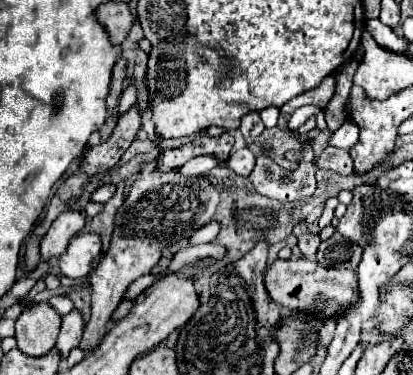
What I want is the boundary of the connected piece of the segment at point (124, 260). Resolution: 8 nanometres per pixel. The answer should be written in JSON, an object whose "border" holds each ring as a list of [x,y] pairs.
{"border":[[[157,159],[143,167],[137,183],[133,185],[129,197],[117,213],[111,247],[91,275],[93,309],[91,319],[85,325],[85,335],[79,343],[79,349],[85,353],[93,353],[93,349],[107,335],[111,315],[123,301],[129,285],[141,275],[151,273],[153,265],[161,259],[161,249],[165,249],[169,243],[161,243],[155,237],[171,237],[171,243],[181,241],[181,245],[187,247],[187,241],[195,233],[195,229],[209,223],[215,207],[219,205],[219,193],[205,177],[183,179],[179,171],[159,173],[155,171],[155,163]]]}

